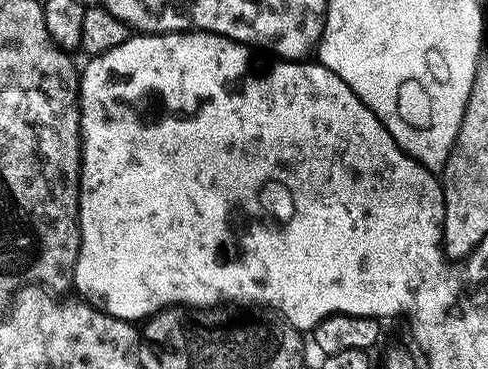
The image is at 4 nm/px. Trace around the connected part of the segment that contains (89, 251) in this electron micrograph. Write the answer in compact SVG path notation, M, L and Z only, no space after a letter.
M188 31L188 32L186 32L186 33L144 33L144 34L142 34L142 35L131 35L131 36L128 36L128 38L127 38L127 41L126 41L126 42L125 42L125 43L121 43L121 47L113 47L113 51L105 51L105 52L104 52L104 53L102 53L102 54L101 54L101 55L97 55L97 56L96 56L96 57L92 57L92 58L90 58L90 60L88 60L88 61L87 61L87 62L86 62L86 63L87 63L87 64L88 64L88 65L87 65L87 66L85 66L85 67L84 67L84 66L82 66L82 69L81 69L81 72L80 72L80 74L79 74L79 139L80 139L80 142L81 142L81 148L80 148L80 150L79 150L79 254L78 254L78 255L77 255L77 267L76 267L76 268L75 268L75 283L74 283L74 286L73 286L73 289L74 289L74 292L76 292L76 291L77 291L77 292L79 292L79 293L76 293L76 294L78 294L78 296L79 296L79 297L80 297L80 298L82 298L82 300L84 300L84 301L88 301L88 302L89 302L89 303L90 303L90 305L93 305L93 306L95 306L95 308L96 308L96 309L102 309L102 310L103 310L103 312L105 312L105 313L108 313L108 314L109 314L109 315L113 315L113 316L114 316L114 317L119 317L119 318L120 318L120 319L121 319L121 320L123 320L123 321L129 321L129 322L132 322L132 323L139 323L139 322L142 322L142 321L143 321L143 320L144 320L144 319L146 319L146 318L149 318L149 317L151 317L151 316L152 316L152 315L154 315L154 313L160 313L160 312L161 312L161 310L163 310L163 309L170 309L170 308L172 308L172 307L219 307L219 306L222 306L222 305L219 305L219 304L221 304L221 303L222 303L222 301L232 301L232 303L233 303L233 304L235 304L235 305L232 305L232 306L235 306L235 307L266 307L266 308L267 308L267 309L268 309L268 310L271 310L271 311L274 311L274 312L276 312L276 313L278 313L278 314L279 314L279 316L280 316L280 317L283 317L283 318L284 318L284 319L285 319L285 320L286 320L286 321L288 321L288 322L289 322L289 323L290 323L290 324L291 324L291 325L292 325L292 327L293 327L293 328L294 328L294 329L297 329L297 330L300 330L300 331L311 331L311 330L314 330L314 327L315 327L315 325L316 325L316 324L317 324L317 323L321 323L321 322L322 322L322 321L323 321L323 320L325 320L325 318L327 318L327 317L328 317L328 316L329 316L329 315L333 315L333 314L334 314L334 313L344 313L344 314L345 314L345 315L353 315L353 316L354 316L354 317L373 317L373 318L376 318L376 319L384 319L384 318L383 318L383 317L399 317L399 316L401 316L401 315L402 315L402 313L404 313L404 315L405 315L405 316L407 316L407 318L406 318L406 320L407 320L407 321L408 321L408 322L409 322L409 325L419 325L419 333L418 333L418 334L417 334L417 335L416 335L416 337L414 337L414 338L413 338L413 341L414 341L414 344L415 344L415 345L416 345L416 346L418 346L418 345L420 345L420 344L421 344L421 342L423 342L423 341L427 341L427 273L431 273L431 269L439 269L439 257L440 257L440 256L441 256L441 255L442 255L442 253L444 253L444 252L443 252L443 247L442 247L442 243L443 243L443 187L442 187L442 184L441 184L441 181L440 181L440 178L439 178L439 177L438 177L438 176L436 176L436 174L435 174L435 173L434 173L434 172L432 172L432 170L430 170L430 169L427 169L427 168L426 168L426 167L424 167L424 166L423 166L423 165L422 165L422 164L421 164L421 163L417 163L417 162L416 162L416 161L415 161L415 160L414 160L414 159L412 159L412 158L411 158L411 157L408 157L408 156L407 156L407 154L406 154L406 153L404 153L404 152L403 152L403 149L402 149L402 148L401 148L401 147L397 147L397 143L396 143L396 142L395 142L395 140L394 140L394 139L393 139L393 135L389 135L389 131L388 131L388 130L387 130L387 128L385 128L385 126L384 126L384 125L383 125L383 124L382 124L382 123L380 123L380 121L379 121L379 120L378 120L378 119L377 119L377 115L373 115L373 111L369 111L369 107L365 107L365 103L361 103L361 99L357 99L357 95L356 95L356 94L355 94L355 93L354 93L354 91L353 91L353 90L352 90L352 89L351 89L351 88L349 88L349 86L348 86L348 85L347 85L347 84L346 84L346 83L345 83L345 82L344 82L344 81L342 81L342 80L341 80L341 79L337 79L337 75L333 75L333 71L329 71L329 70L328 70L328 69L326 69L326 68L325 68L325 66L323 66L323 65L320 65L320 64L318 64L318 63L316 63L316 62L315 62L315 61L314 61L314 60L311 60L311 59L304 59L304 60L301 60L301 61L285 61L285 60L282 60L282 59L275 59L275 60L272 60L272 62L273 62L273 63L272 63L272 65L267 65L267 66L265 66L265 67L264 67L264 69L258 69L258 67L257 67L257 66L255 66L255 61L254 61L254 59L253 59L253 58L251 58L251 53L252 53L252 50L251 50L251 49L250 49L250 48L248 48L248 46L246 46L246 45L243 45L243 44L241 44L241 43L240 43L240 41L234 41L234 40L233 40L233 39L229 39L229 38L228 38L228 37L222 37L222 36L221 36L221 35L217 35L217 34L216 34L216 33L205 33L205 32L202 32L202 31Z

